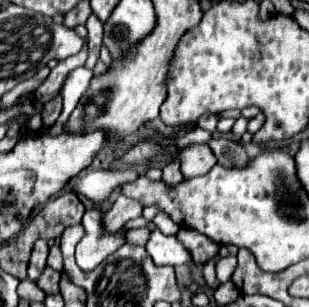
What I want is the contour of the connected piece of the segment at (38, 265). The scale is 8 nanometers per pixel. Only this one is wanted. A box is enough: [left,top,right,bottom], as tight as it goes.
[29,239,49,281]

